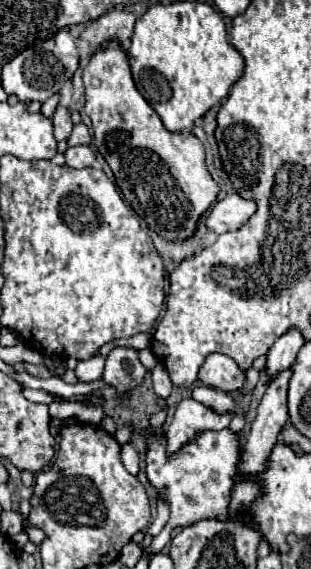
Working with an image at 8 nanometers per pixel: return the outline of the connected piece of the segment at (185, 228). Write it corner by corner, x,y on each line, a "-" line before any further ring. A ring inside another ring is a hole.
114,42
106,46
106,50
100,50
90,58
90,64
84,68
84,86
86,86
86,104
84,112
92,120
94,130
94,144
98,152
104,156
108,166
112,168
116,176
116,184
122,190
128,204
134,208
134,212
148,222
148,226
164,236
166,240
184,240
194,234
196,222
202,216
202,212
208,210
208,206
218,196
218,184
212,180
204,166
204,146
202,142
190,134
190,132
168,132
162,126
162,120
152,110
152,106
138,94
128,58
124,50
118,50

